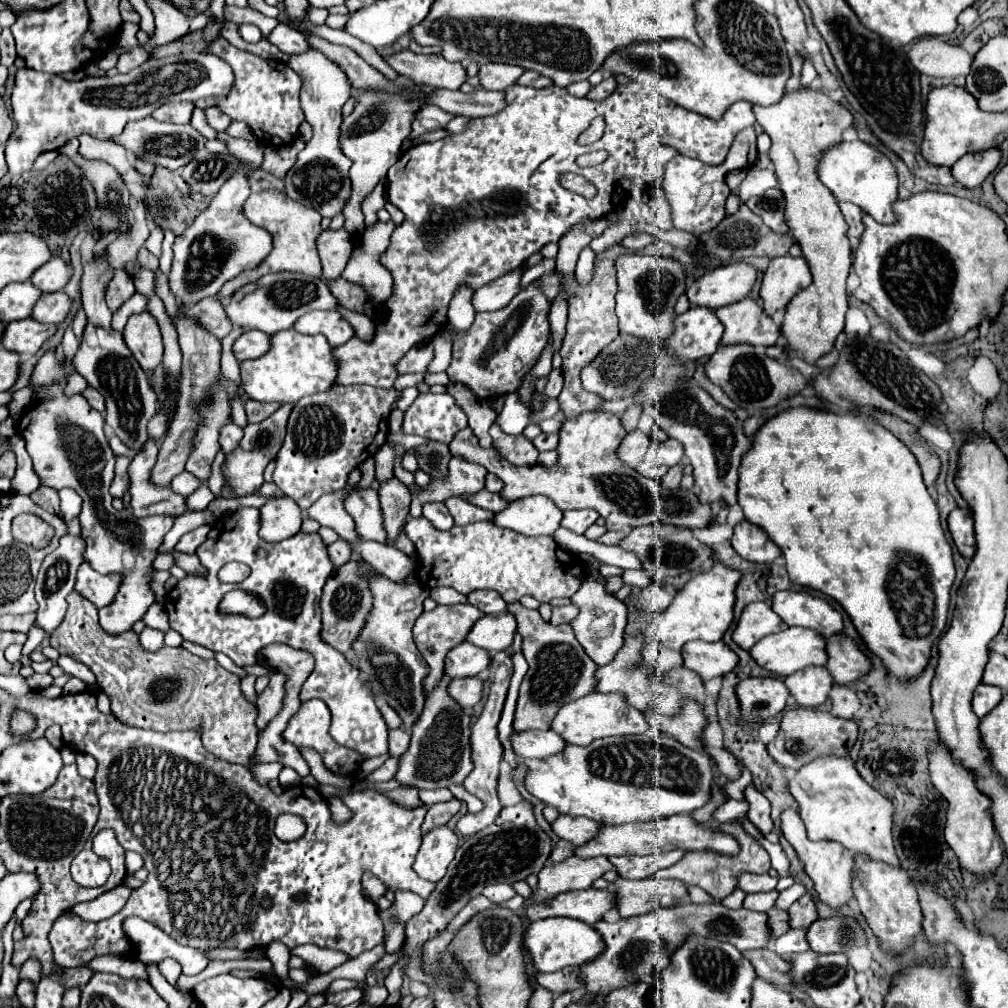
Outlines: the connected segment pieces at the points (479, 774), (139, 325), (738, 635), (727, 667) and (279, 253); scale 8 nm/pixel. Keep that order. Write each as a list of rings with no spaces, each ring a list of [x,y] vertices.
[[[510,647],[502,653],[496,653],[494,657],[494,663],[490,663],[490,677],[488,677],[488,683],[490,683],[490,691],[488,691],[488,699],[486,699],[486,705],[478,717],[478,721],[474,723],[472,727],[472,737],[470,737],[470,743],[472,743],[472,763],[474,763],[474,769],[470,771],[470,775],[464,779],[464,787],[466,791],[470,791],[472,795],[476,795],[482,803],[484,803],[484,809],[480,813],[466,813],[464,817],[460,817],[458,821],[458,831],[468,837],[468,835],[474,835],[478,833],[480,829],[488,827],[500,813],[500,801],[498,801],[498,795],[496,795],[496,781],[498,781],[498,769],[500,769],[500,759],[502,759],[502,743],[498,739],[498,721],[500,721],[500,713],[502,713],[502,707],[504,707],[504,699],[506,699],[506,691],[508,691],[508,679],[512,677],[512,653],[516,651],[516,647]]]
[[[150,313],[132,315],[124,327],[124,341],[144,373],[156,369],[162,363],[162,335],[156,319]]]
[[[750,603],[744,607],[738,619],[738,625],[732,633],[732,641],[742,649],[750,649],[764,635],[784,631],[786,627],[788,625],[782,619],[778,619],[776,613],[772,613],[770,603]]]
[[[688,641],[682,647],[684,667],[698,673],[700,679],[706,683],[712,677],[726,675],[738,663],[738,657],[732,649],[728,649],[722,641],[706,643],[706,641]]]
[[[272,189],[272,191],[260,191],[256,195],[250,195],[244,203],[244,215],[254,225],[260,225],[260,227],[264,227],[266,231],[272,233],[274,249],[258,269],[246,271],[246,273],[238,275],[236,279],[228,281],[220,289],[222,301],[226,301],[238,287],[242,287],[250,281],[256,281],[266,273],[274,273],[274,271],[296,271],[296,273],[306,273],[306,275],[312,275],[312,277],[320,277],[320,259],[318,259],[318,251],[316,251],[316,239],[322,233],[322,227],[320,227],[322,217],[320,217],[318,211],[310,211],[308,207],[288,199],[284,191]]]

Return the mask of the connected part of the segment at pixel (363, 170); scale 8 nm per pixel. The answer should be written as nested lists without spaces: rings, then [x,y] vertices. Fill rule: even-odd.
[[[356,91],[356,107],[354,111],[344,117],[344,123],[340,127],[340,147],[346,157],[352,159],[350,169],[350,181],[352,181],[352,195],[344,207],[346,223],[344,227],[350,231],[350,235],[362,235],[364,233],[364,215],[362,215],[362,201],[364,197],[376,187],[376,183],[388,173],[388,169],[396,163],[400,157],[400,145],[402,141],[412,133],[412,115],[420,109],[420,103],[412,103],[410,99],[404,99],[404,95],[392,95],[384,91]]]

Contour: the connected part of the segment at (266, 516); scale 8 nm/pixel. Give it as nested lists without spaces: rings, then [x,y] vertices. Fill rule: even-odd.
[[[272,497],[260,507],[260,537],[268,543],[288,539],[300,531],[302,511],[288,497]]]

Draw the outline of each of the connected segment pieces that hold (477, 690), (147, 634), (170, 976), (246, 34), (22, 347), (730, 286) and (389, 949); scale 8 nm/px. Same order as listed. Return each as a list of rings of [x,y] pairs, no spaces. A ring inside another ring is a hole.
[[[466,677],[466,679],[452,679],[448,685],[448,695],[460,703],[460,707],[470,709],[480,701],[482,695],[482,679]]]
[[[146,627],[146,629],[140,633],[140,645],[142,645],[146,651],[158,651],[158,649],[164,645],[164,633]]]
[[[164,959],[160,965],[160,971],[162,971],[162,975],[166,977],[166,981],[174,987],[174,989],[178,989],[178,977],[180,977],[180,965],[174,961],[174,959]]]
[[[240,25],[240,35],[246,43],[258,43],[260,41],[260,29],[252,27],[252,25]]]
[[[30,317],[22,321],[12,321],[4,329],[2,347],[22,355],[34,355],[44,345],[44,341],[54,335],[54,331],[56,325],[44,325]]]
[[[746,263],[726,265],[694,279],[686,289],[692,307],[718,309],[736,303],[748,295],[756,281],[756,269]]]
[[[394,891],[396,901],[390,909],[380,911],[382,921],[384,921],[384,931],[386,931],[386,953],[396,953],[402,943],[404,943],[404,925],[406,921],[420,913],[424,907],[424,899],[420,899],[416,893],[412,891]]]

